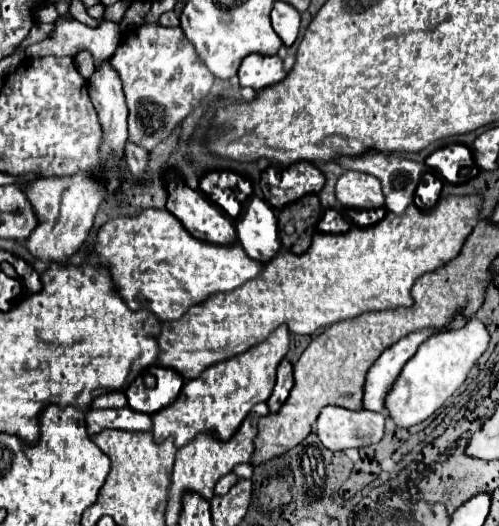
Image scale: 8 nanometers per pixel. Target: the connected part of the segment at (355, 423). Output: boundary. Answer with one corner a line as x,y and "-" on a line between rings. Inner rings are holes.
325,406
317,418
317,436
329,450
347,450
375,444
385,434
387,418
371,410

